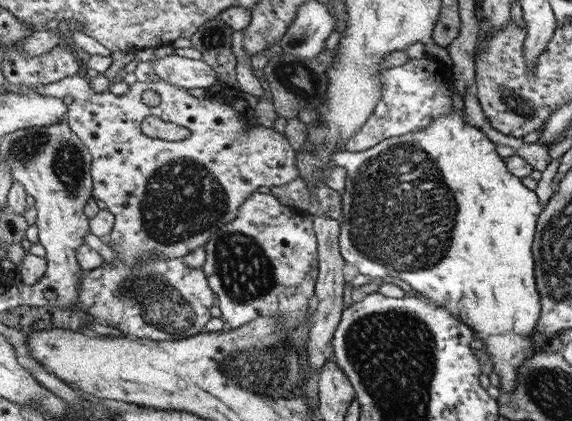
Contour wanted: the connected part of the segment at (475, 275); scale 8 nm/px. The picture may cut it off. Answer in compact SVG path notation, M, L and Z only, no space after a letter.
M451 108L450 112L441 114L426 128L384 139L365 151L345 153L339 151L331 156L331 167L343 167L347 170L345 192L342 195L343 225L340 226L340 252L345 261L353 263L363 275L369 275L373 280L380 281L386 275L400 277L413 289L413 293L421 298L443 307L452 314L459 316L468 326L475 330L477 339L485 341L485 349L491 356L494 371L500 375L499 389L510 392L516 384L517 370L522 364L537 352L532 343L536 321L539 321L541 311L541 295L537 291L534 276L533 242L539 215L543 211L537 194L527 188L521 179L511 174L505 167L505 160L498 154L497 144L483 131L467 124L465 112Z

